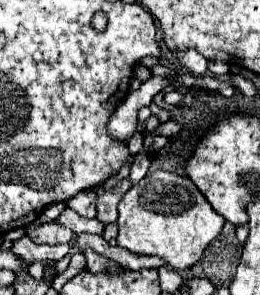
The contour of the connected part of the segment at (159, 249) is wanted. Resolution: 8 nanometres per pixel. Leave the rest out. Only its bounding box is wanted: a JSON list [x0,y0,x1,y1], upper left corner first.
[118,170,224,270]

